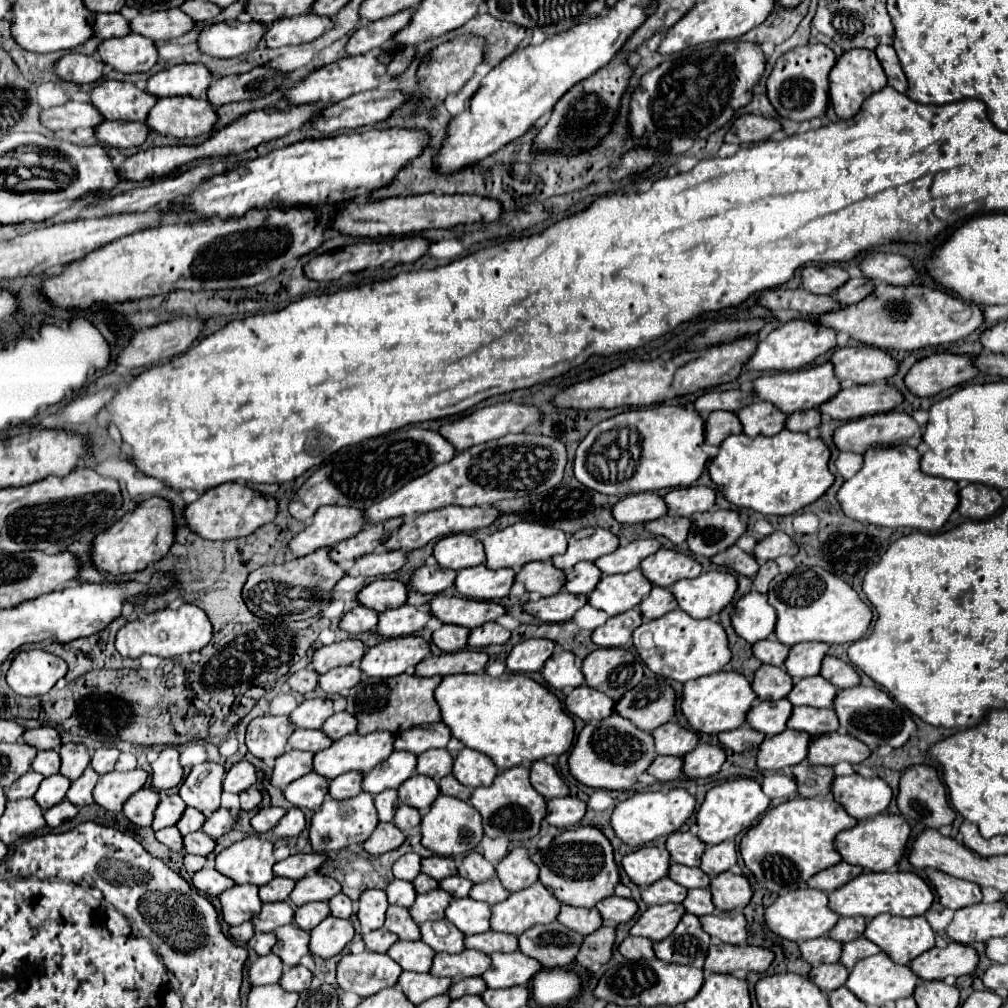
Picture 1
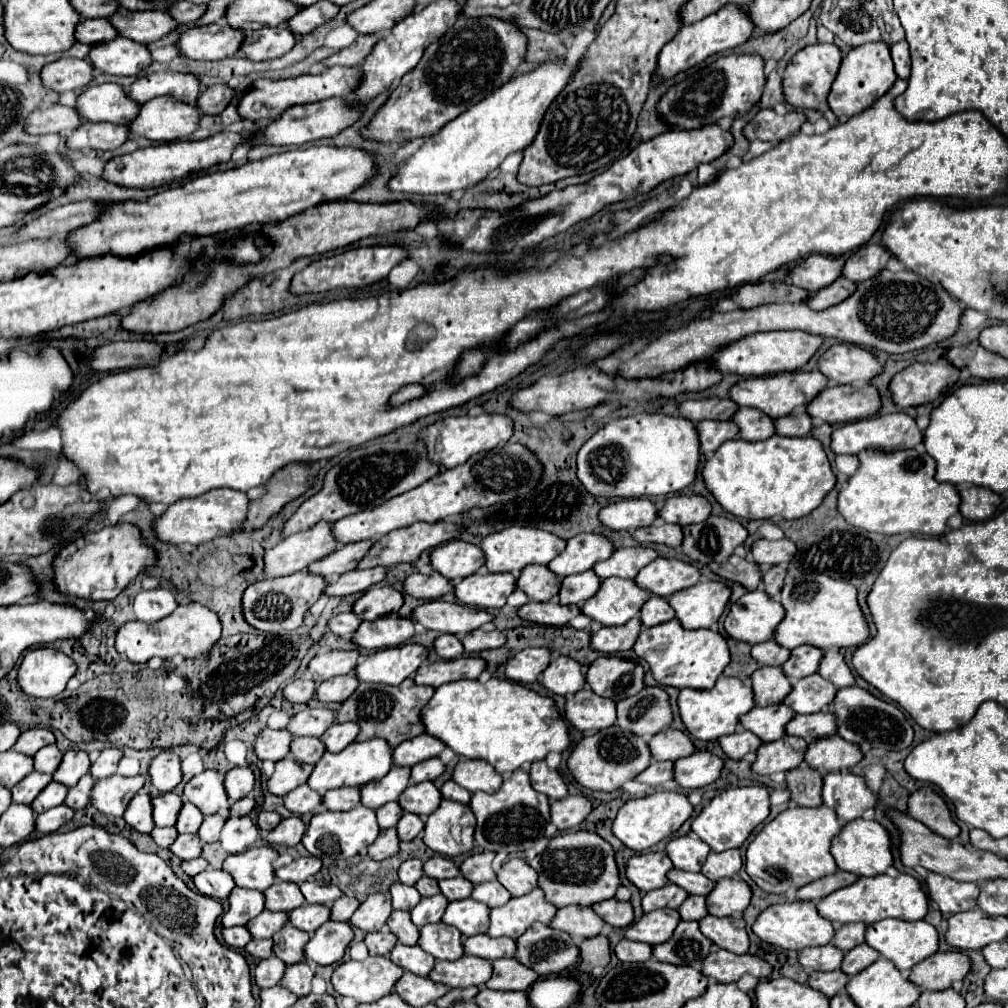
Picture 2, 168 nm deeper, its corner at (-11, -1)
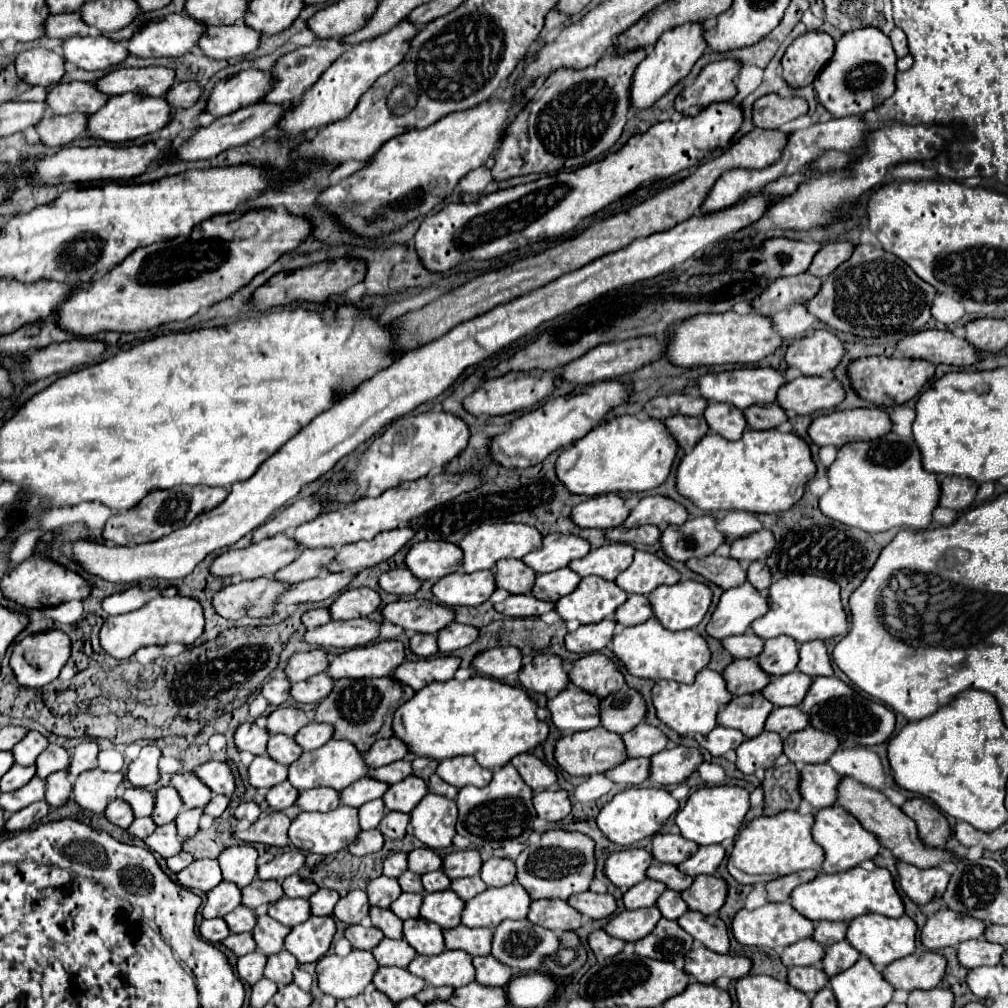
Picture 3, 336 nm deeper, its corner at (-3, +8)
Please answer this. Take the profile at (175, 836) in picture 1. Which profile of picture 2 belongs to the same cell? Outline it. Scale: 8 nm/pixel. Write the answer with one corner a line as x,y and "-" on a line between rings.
156,827
150,835
152,835
152,839
156,841
158,847
170,847
170,845
176,841
178,831
176,831
174,827
162,827
162,829

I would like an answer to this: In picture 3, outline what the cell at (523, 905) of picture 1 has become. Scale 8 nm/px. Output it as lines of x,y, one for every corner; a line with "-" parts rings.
518,882
504,888
486,888
464,904
462,924
468,928
496,928
502,920
522,920
528,914
530,896

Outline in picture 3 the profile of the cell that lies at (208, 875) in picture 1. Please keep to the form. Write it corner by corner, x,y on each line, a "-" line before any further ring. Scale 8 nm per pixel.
202,858
202,860
194,860
190,866
186,866
176,876
184,888
208,892
212,890
212,886
218,886
218,882
222,880
222,870
218,866
218,860

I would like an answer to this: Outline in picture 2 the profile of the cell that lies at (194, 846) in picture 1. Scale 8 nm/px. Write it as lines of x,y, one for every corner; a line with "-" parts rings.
180,835
172,843
170,851
184,861
186,859
196,859
196,857
202,855
202,843
200,843
200,839
196,839
196,835

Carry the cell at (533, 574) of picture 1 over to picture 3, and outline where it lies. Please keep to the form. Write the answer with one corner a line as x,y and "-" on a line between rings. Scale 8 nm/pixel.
500,560
494,566
496,586
510,594
530,594
534,586
536,572
528,568
522,560

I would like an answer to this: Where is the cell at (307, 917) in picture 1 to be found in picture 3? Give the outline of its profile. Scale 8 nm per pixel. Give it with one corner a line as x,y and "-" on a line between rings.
280,898
278,902
274,902
274,904
270,904
270,908
268,908
268,914
274,918
274,920
278,920
278,922
282,922
284,926
288,926
288,928
292,928
292,926
296,926
296,924
302,924
304,920
308,920
310,918
310,904
308,904
308,900
304,900
304,898

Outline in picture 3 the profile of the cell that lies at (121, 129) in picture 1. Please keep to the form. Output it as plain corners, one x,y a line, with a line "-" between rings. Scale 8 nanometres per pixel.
46,112
44,118
34,126
40,142
50,148
60,148
72,142
78,136
86,134
86,114
68,114
68,116
56,116

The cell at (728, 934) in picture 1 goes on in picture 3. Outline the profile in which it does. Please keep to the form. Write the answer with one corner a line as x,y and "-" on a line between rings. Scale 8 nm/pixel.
688,910
676,922
680,924
682,930
692,934
692,938
702,942
708,950
712,950
716,954
726,954
728,952
728,946
730,946
728,930
726,930
724,922
716,914
704,916
700,912

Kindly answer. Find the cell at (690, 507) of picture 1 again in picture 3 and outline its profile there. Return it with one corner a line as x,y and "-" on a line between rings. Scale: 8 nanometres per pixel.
646,496
630,512
624,526
634,528
634,526
652,524
652,526
658,526
660,530
664,530
670,524
682,526
686,522
686,518
688,518
688,512
678,502
664,498
664,496

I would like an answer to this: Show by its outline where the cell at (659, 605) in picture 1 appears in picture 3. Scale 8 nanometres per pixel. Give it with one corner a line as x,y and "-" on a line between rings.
636,594
630,596
620,606
620,610
616,610
616,614
614,614
614,620
620,626
636,626
636,624
646,622
648,618
652,618
650,602
646,596
636,596

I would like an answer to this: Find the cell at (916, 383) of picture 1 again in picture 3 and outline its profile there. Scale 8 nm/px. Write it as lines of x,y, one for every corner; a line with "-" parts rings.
864,356
848,366
848,378
856,394
874,406
896,406
912,400
922,386
934,376
934,364
926,360
894,358
894,356

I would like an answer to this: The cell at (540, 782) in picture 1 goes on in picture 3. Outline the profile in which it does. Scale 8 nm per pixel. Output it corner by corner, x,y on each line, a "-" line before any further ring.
528,752
526,754
518,754
516,758
512,758
512,764
520,772
522,780
534,792
542,792
544,788
554,788
556,786
556,772
552,768
548,768
534,754
528,754

